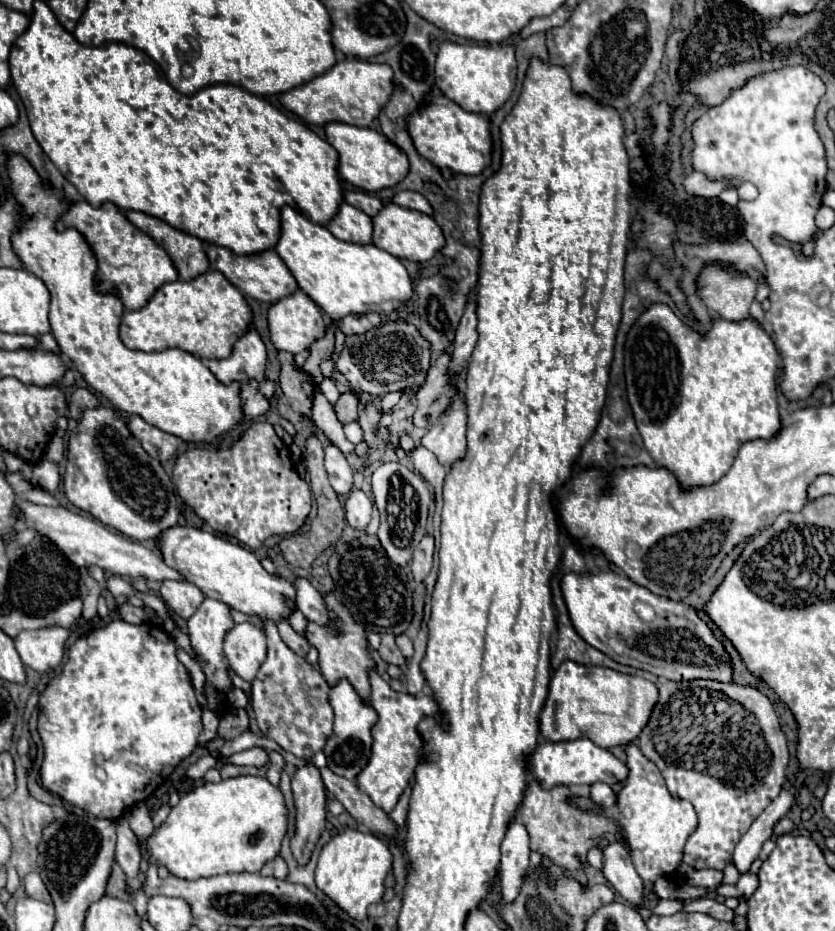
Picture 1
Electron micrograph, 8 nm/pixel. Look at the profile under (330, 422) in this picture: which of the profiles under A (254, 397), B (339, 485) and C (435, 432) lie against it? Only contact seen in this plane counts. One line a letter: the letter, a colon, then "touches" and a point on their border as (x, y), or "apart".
A: apart
B: touches (338, 448)
C: apart

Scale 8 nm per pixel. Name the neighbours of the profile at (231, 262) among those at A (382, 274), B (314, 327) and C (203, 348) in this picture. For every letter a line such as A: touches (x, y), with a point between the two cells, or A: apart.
A: touches (286, 266)
B: touches (284, 296)
C: touches (228, 280)

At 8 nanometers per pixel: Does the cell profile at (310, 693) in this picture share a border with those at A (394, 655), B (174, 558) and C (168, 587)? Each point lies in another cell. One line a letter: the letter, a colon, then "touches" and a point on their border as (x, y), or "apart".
A: apart
B: touches (269, 618)
C: apart

